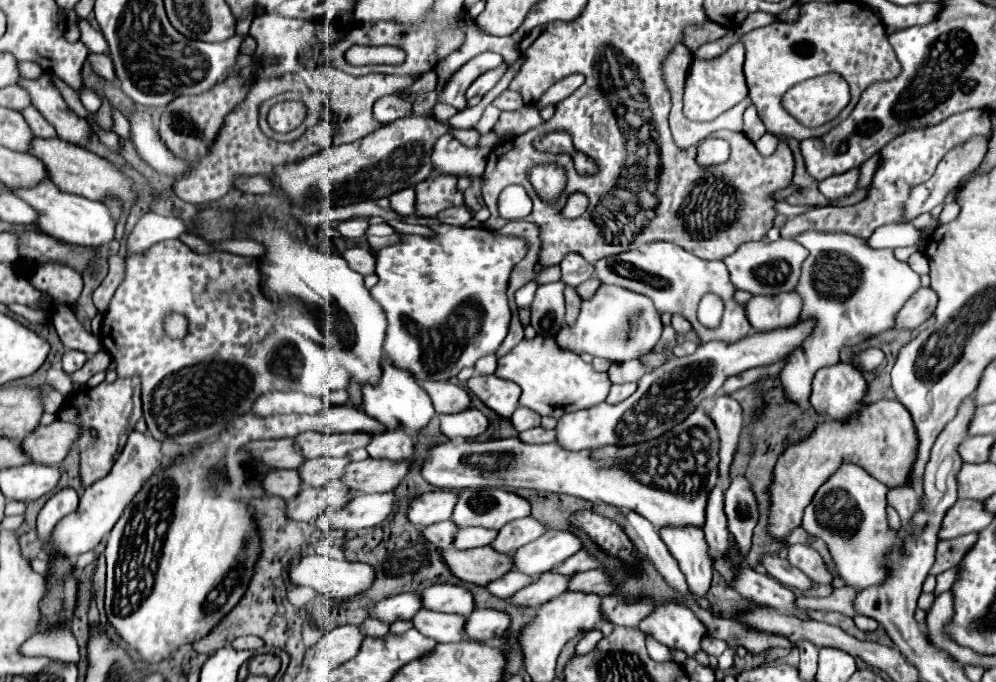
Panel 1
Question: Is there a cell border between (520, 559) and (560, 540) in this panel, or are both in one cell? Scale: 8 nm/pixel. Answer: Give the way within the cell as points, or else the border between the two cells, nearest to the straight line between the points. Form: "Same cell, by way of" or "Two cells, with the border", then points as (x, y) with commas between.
Same cell, by way of (546, 552)

